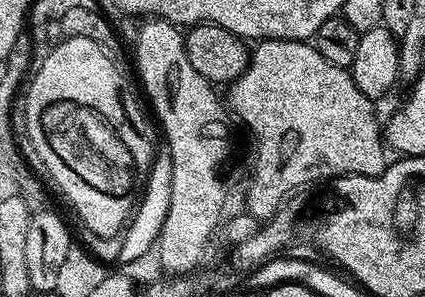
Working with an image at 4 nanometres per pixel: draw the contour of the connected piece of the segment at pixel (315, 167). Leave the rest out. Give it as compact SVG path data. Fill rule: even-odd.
M301 39L261 40L253 48L246 72L229 84L228 91L229 110L233 114L235 111L250 126L250 131L258 142L258 152L254 155L254 172L246 187L245 210L252 218L259 221L273 219L282 204L297 192L294 190L304 186L309 179L330 181L340 175L376 177L386 172L388 151L384 146L380 119L378 123L378 115L374 112L375 100L356 89L354 76L347 68L332 65L332 61L324 61L313 42Z

